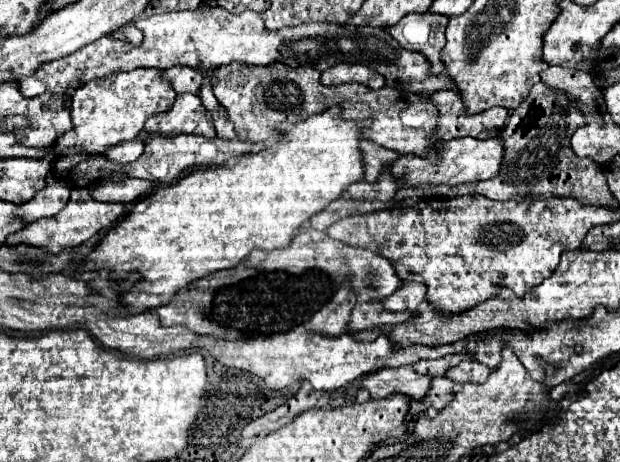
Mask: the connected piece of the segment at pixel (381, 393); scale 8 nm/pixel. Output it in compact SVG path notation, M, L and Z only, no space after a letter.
M410 365L398 369L380 369L368 375L358 387L368 389L372 399L384 399L394 393L402 393L410 399L422 399L430 387L428 375L418 375Z

